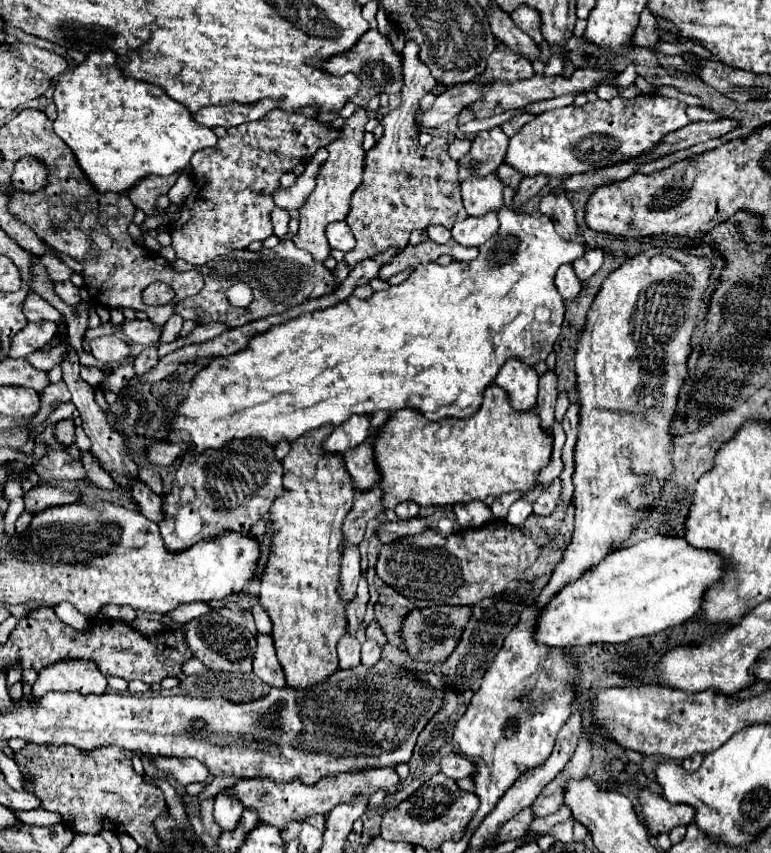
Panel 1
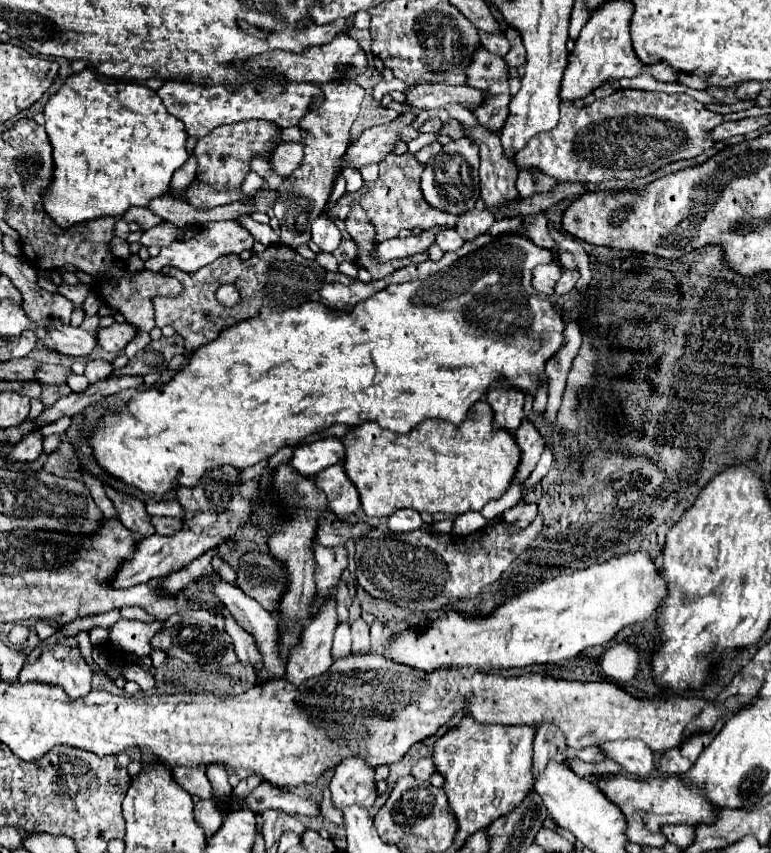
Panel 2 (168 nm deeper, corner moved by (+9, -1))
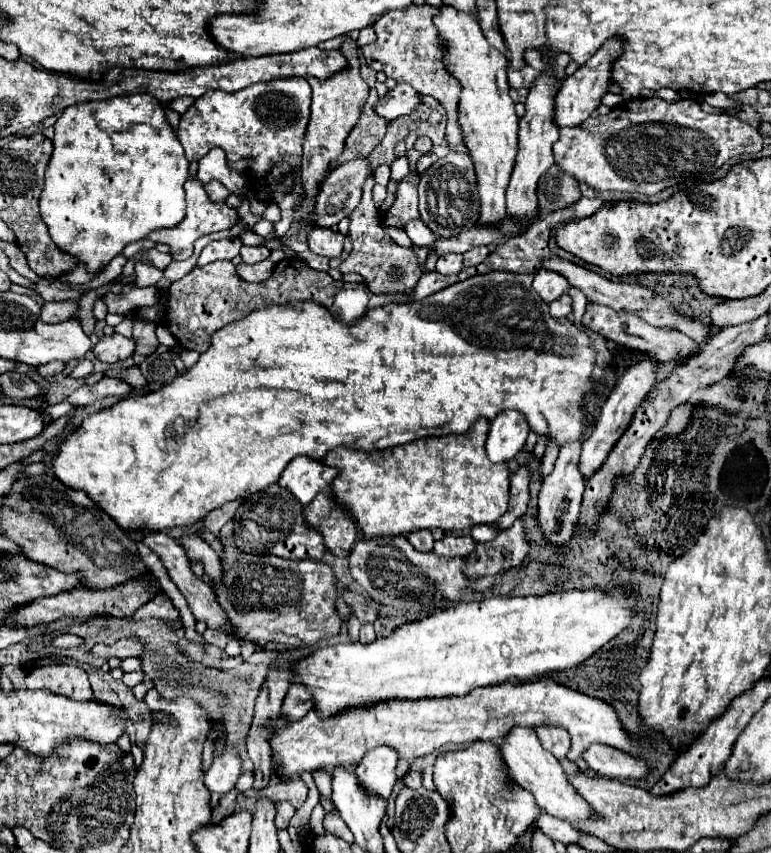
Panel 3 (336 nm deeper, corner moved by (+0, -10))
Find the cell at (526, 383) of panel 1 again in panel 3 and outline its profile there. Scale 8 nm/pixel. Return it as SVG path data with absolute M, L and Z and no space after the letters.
M502 411L490 423L490 433L486 439L488 459L492 459L492 463L512 459L526 445L528 433L530 427L524 415L518 411Z

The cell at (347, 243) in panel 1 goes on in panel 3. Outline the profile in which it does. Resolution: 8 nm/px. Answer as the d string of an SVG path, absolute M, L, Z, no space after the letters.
M316 227L310 235L308 235L308 245L312 253L324 255L324 257L338 257L342 253L342 245L344 245L344 235L328 229L328 227Z

